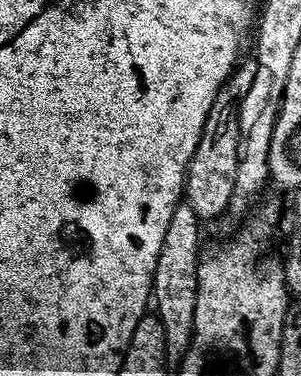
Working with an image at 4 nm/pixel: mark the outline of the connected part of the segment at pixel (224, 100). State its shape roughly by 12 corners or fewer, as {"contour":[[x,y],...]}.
{"contour":[[256,62],[232,70],[206,115],[186,174],[200,219],[227,210],[238,119]]}

